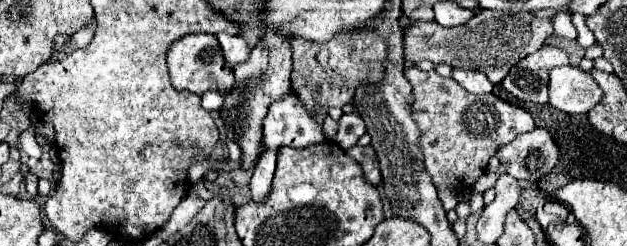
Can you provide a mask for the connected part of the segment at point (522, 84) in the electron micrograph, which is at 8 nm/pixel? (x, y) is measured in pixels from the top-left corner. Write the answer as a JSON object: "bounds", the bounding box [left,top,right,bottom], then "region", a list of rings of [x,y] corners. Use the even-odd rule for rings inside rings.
{"bounds":[501,46,569,104],"region":[[[543,46],[541,50],[517,62],[509,70],[509,74],[503,78],[501,86],[519,100],[545,104],[549,98],[547,96],[549,70],[555,66],[565,66],[565,64],[569,64],[569,58],[561,48]]]}

